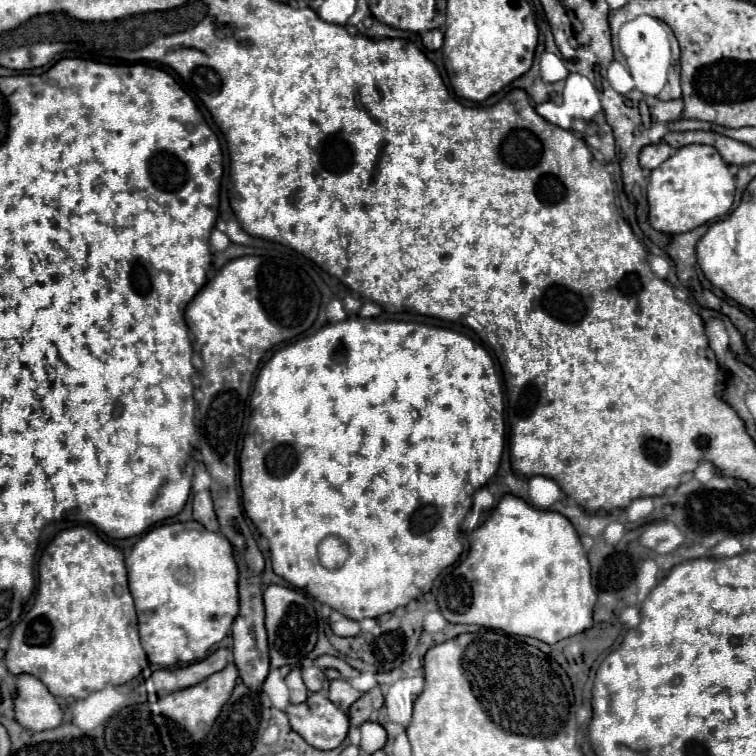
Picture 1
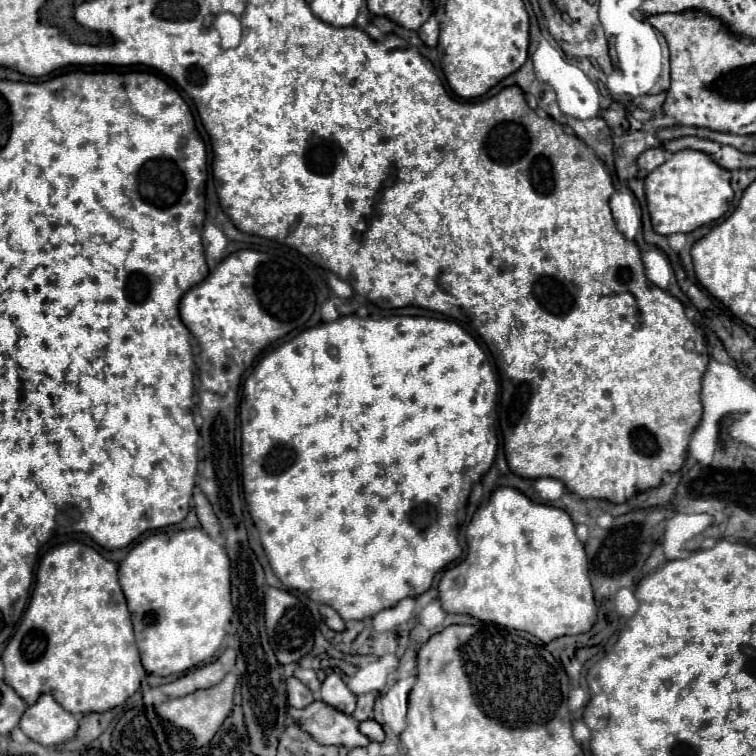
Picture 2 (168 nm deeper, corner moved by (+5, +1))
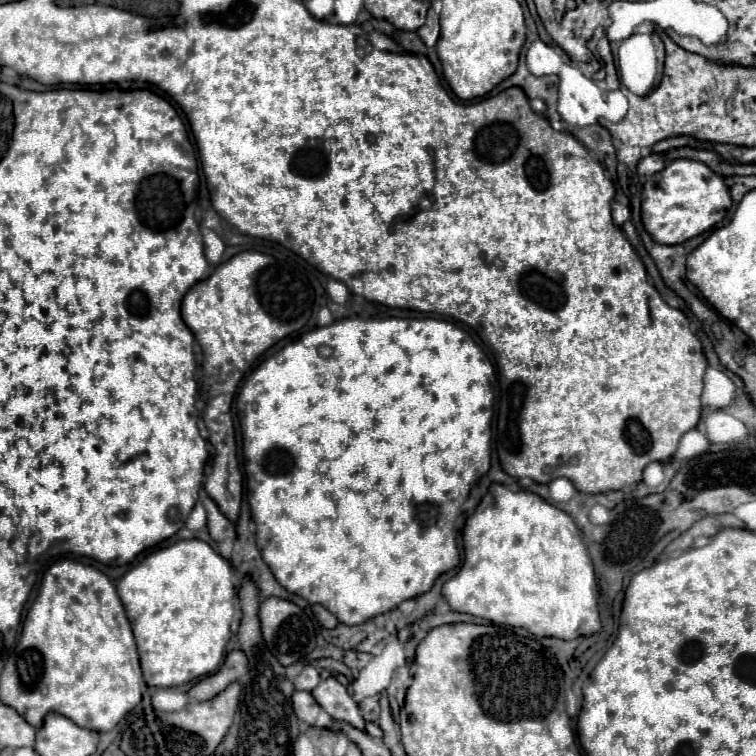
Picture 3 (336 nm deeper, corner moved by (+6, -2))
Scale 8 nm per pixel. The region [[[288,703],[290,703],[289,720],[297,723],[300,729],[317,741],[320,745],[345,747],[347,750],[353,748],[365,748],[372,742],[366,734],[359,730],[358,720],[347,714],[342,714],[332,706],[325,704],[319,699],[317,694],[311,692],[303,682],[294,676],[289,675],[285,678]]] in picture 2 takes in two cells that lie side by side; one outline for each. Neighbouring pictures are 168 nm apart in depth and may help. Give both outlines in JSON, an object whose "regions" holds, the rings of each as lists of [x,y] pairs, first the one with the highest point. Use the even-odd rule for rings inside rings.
{"regions":[[[[294,676],[285,678],[288,703],[295,709],[303,709],[317,699],[317,694],[311,692],[303,682]]],[[[319,697],[303,709],[290,707],[289,720],[297,723],[320,745],[335,745],[350,750],[365,748],[372,742],[371,738],[360,732],[358,720],[340,713]]]]}

